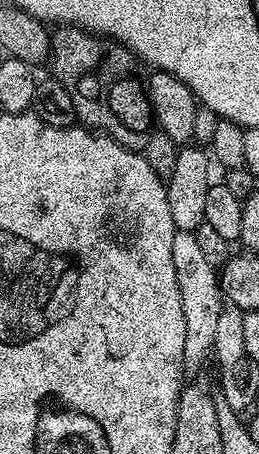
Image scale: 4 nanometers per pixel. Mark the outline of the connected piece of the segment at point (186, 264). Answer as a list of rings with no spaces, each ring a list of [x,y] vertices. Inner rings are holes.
[[[175,230],[172,237],[172,265],[180,291],[181,309],[184,314],[184,357],[182,368],[187,376],[196,375],[206,363],[213,362],[217,320],[224,308],[216,269],[205,260],[195,232]]]

